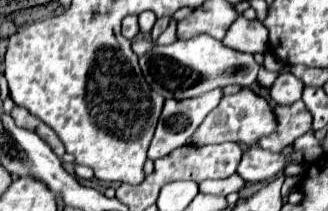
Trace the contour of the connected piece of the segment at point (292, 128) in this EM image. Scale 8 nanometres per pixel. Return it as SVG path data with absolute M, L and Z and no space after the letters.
M298 100L292 106L272 104L272 114L278 122L276 130L258 140L258 146L270 152L282 152L294 144L294 140L308 130L312 130L312 114L304 108L304 102Z

